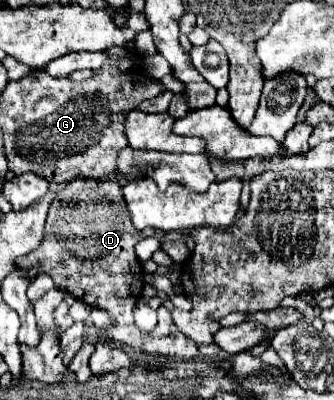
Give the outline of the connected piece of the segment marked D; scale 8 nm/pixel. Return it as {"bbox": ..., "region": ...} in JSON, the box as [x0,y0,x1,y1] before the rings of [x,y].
{"bbox":[16,179,199,361],"region":[[[73,179],[63,193],[57,193],[53,203],[73,203],[69,205],[51,205],[47,223],[45,223],[45,237],[41,245],[31,253],[19,258],[16,266],[22,269],[29,269],[39,266],[43,273],[50,273],[51,279],[55,281],[55,287],[61,291],[75,291],[77,297],[91,305],[105,309],[113,321],[111,327],[105,329],[105,335],[111,341],[123,343],[135,351],[149,353],[149,355],[161,355],[161,357],[173,357],[173,359],[185,359],[191,361],[199,355],[197,345],[187,339],[179,329],[175,329],[175,323],[171,319],[171,313],[161,305],[161,315],[159,315],[159,325],[151,333],[139,331],[139,327],[133,321],[133,309],[141,297],[141,291],[145,287],[141,263],[135,255],[135,243],[145,237],[143,231],[137,231],[131,225],[131,217],[127,213],[127,205],[123,201],[123,191],[121,185],[115,181],[97,181],[97,179]]]}

